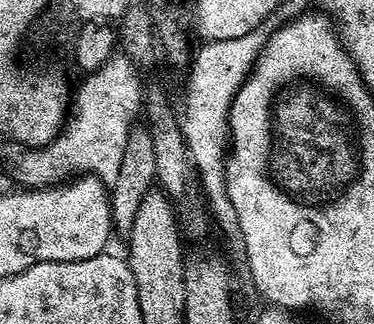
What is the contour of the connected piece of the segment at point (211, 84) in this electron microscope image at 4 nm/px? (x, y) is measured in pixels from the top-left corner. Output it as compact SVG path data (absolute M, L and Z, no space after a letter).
M261 25L254 28L252 32L246 33L245 36L231 37L229 40L210 40L201 42L201 47L195 48L194 54L191 56L190 62L187 64L188 84L184 87L184 112L180 111L178 119L182 133L188 131L185 141L192 139L192 143L196 143L196 155L192 158L195 170L198 172L199 182L202 184L202 191L208 194L208 203L212 206L212 211L216 214L216 221L221 229L228 235L233 237L239 236L240 226L236 220L236 210L228 196L226 189L226 177L224 176L224 160L226 158L226 148L229 146L228 137L228 114L232 108L232 98L236 95L236 90L244 84L248 77L248 72L252 66L256 64L257 57L264 47L264 42L268 40L270 34L269 28Z

